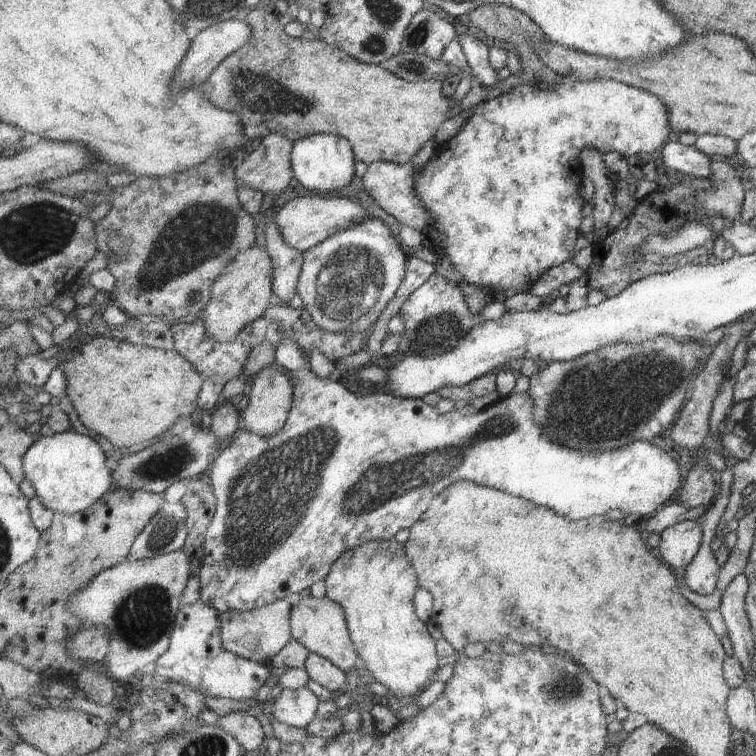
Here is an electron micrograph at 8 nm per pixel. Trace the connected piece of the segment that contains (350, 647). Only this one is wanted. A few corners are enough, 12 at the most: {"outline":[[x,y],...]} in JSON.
{"outline":[[292,604],[292,638],[349,672],[359,664],[345,609]]}

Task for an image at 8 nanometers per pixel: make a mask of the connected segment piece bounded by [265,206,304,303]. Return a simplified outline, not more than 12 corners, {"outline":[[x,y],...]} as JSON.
{"outline":[[265,211],[266,246],[275,269],[274,294],[288,303],[298,293],[304,256],[292,249]]}

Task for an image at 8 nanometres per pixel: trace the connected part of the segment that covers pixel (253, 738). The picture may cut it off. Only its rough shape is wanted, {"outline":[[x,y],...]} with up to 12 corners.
{"outline":[[251,713],[219,716],[245,751],[262,750],[264,726]]}

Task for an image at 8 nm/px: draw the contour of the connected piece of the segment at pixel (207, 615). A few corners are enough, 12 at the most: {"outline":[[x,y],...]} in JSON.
{"outline":[[183,604],[152,669],[211,697],[257,698],[271,664],[229,652],[220,614]]}

